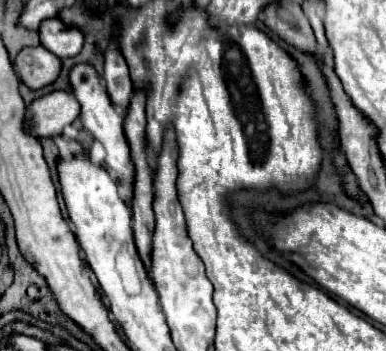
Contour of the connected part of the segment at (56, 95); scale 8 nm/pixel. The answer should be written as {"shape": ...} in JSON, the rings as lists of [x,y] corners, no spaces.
{"shape":[[[53,91],[43,97],[37,97],[27,105],[25,121],[31,129],[31,135],[43,139],[53,137],[63,131],[65,125],[73,123],[79,115],[79,103],[67,91]]]}

